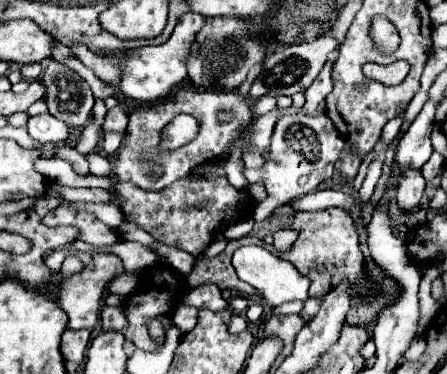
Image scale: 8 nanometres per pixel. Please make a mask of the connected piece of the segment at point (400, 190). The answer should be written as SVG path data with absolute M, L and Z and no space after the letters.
M404 169L402 177L398 181L398 187L396 187L398 207L404 211L414 209L420 203L424 187L426 187L426 181L424 181L420 169Z

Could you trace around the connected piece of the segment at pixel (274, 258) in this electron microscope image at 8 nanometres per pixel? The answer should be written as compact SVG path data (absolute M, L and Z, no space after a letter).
M240 247L233 253L232 265L240 280L246 281L254 289L258 289L260 295L272 307L278 307L286 301L296 301L296 299L306 301L308 299L308 287L310 287L308 277L298 273L292 263L284 261L282 257L278 257L276 253L272 253L266 247Z

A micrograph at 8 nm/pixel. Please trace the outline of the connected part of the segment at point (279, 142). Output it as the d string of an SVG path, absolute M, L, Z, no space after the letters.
M294 113L294 115L280 117L278 123L274 125L270 155L266 157L266 163L260 169L244 167L246 179L262 181L270 195L262 203L258 203L258 207L254 209L254 219L264 221L276 207L300 195L316 191L322 183L330 181L334 175L334 165L340 159L342 147L344 147L344 137L340 137L336 127L324 113L318 113L318 115Z

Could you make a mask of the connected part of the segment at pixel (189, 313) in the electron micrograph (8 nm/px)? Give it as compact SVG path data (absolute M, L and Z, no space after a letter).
M180 303L177 305L175 312L172 312L171 318L182 333L187 333L195 327L198 321L198 313L198 309Z

